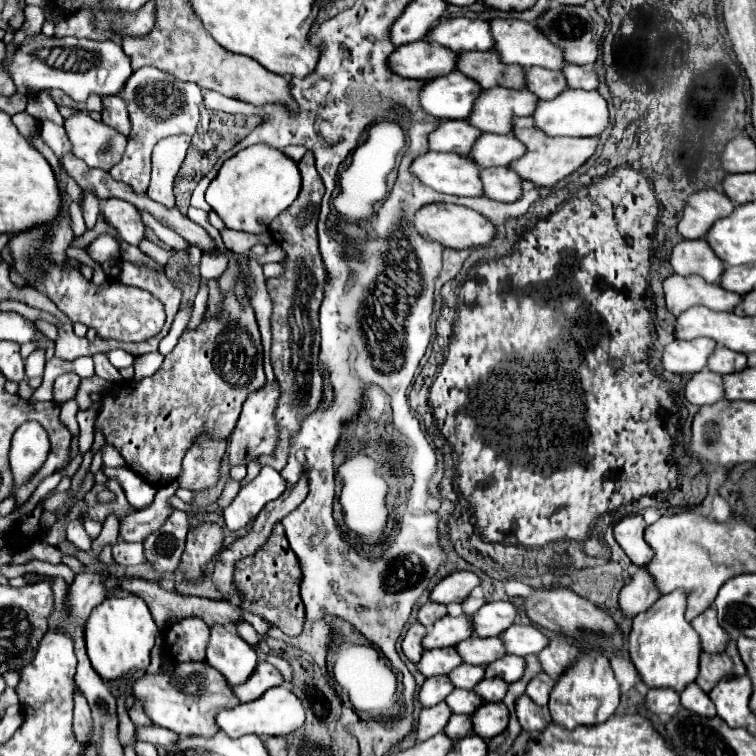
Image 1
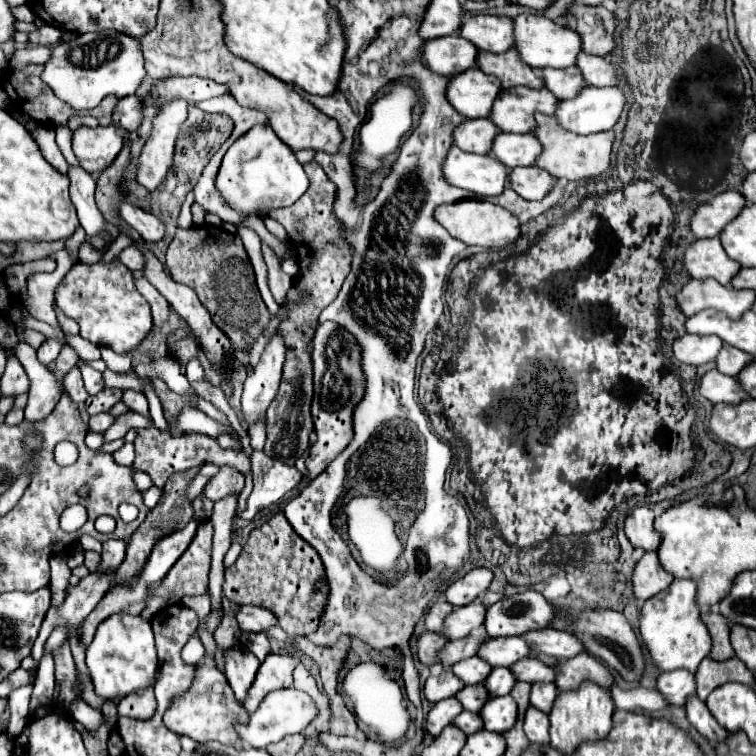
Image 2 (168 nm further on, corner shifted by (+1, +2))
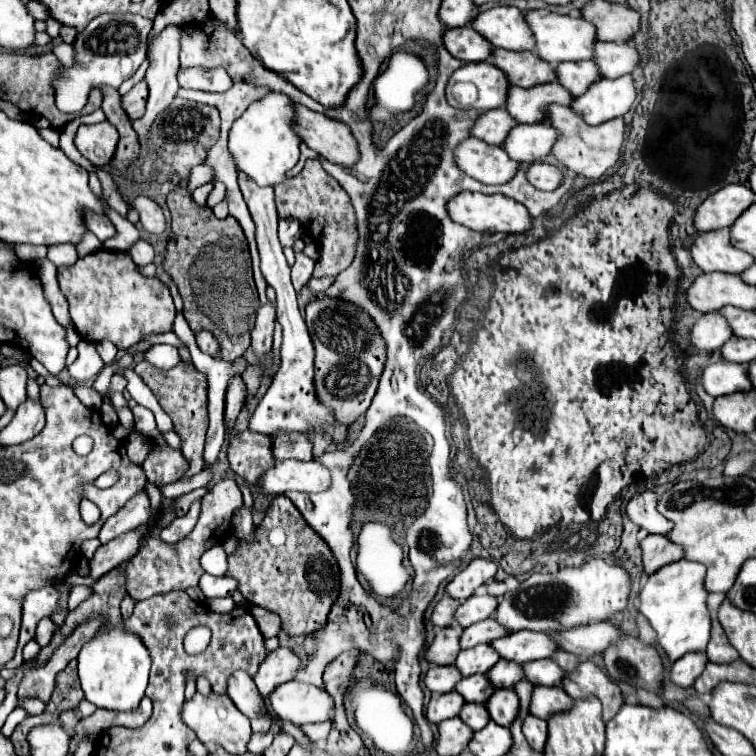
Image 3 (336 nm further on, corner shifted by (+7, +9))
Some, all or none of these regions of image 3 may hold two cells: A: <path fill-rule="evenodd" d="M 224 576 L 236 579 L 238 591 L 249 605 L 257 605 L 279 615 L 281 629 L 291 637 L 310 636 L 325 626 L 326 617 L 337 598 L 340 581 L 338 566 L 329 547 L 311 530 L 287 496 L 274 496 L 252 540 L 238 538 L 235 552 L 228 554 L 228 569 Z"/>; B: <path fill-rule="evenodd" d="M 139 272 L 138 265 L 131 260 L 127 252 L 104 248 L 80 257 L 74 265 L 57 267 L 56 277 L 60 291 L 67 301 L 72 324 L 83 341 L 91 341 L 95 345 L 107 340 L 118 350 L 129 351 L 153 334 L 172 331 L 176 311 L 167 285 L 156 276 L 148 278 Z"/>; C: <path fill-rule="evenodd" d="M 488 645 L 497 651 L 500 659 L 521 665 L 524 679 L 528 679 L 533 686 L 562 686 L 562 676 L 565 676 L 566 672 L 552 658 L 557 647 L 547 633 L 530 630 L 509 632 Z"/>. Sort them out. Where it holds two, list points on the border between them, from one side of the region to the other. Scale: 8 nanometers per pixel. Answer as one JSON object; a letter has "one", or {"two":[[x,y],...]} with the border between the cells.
{"A":"one","B":"one","C":{"two":[[551,658],[539,658],[520,664]]}}

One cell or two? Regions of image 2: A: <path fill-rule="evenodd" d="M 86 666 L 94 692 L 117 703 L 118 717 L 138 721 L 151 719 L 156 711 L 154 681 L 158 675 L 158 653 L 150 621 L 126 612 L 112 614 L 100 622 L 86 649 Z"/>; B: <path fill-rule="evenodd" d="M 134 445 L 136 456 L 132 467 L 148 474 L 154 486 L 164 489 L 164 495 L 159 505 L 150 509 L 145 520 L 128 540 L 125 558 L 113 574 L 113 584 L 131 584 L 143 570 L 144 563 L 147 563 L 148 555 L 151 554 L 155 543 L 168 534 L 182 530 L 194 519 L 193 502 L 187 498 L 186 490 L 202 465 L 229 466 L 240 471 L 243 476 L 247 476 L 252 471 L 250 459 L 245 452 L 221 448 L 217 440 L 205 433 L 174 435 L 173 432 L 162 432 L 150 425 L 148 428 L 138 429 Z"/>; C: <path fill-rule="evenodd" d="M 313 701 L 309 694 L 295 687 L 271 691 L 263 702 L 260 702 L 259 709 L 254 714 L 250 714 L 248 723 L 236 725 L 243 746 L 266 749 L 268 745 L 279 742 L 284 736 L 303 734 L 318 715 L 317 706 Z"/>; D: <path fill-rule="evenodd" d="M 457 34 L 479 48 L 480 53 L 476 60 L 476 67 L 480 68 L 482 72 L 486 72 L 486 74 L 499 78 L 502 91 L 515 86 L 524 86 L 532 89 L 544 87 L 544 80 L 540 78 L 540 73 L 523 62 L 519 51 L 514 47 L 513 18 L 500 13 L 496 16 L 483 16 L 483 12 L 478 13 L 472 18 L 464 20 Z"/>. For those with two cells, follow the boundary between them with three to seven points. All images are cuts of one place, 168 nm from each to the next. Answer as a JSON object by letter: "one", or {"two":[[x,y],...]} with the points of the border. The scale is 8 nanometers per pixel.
{"A":{"two":[[152,686],[123,696],[117,701]]},"B":{"two":[[200,466],[194,465],[184,471],[172,474],[164,483],[164,488]]},"C":"one","D":{"two":[[513,47],[502,52],[480,51]]}}

